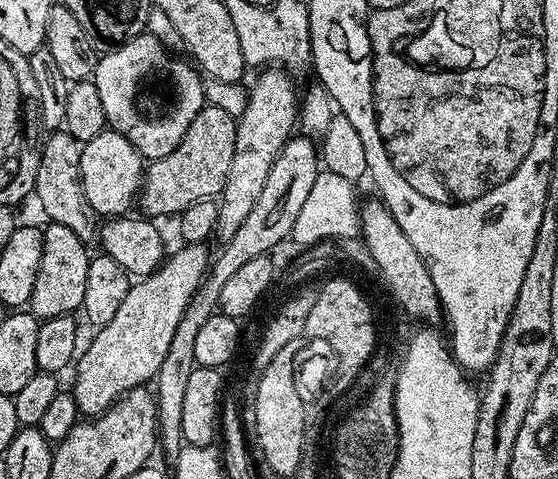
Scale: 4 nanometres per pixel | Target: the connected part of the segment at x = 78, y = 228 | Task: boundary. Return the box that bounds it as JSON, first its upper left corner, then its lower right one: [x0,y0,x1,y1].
[33,130,99,246]

